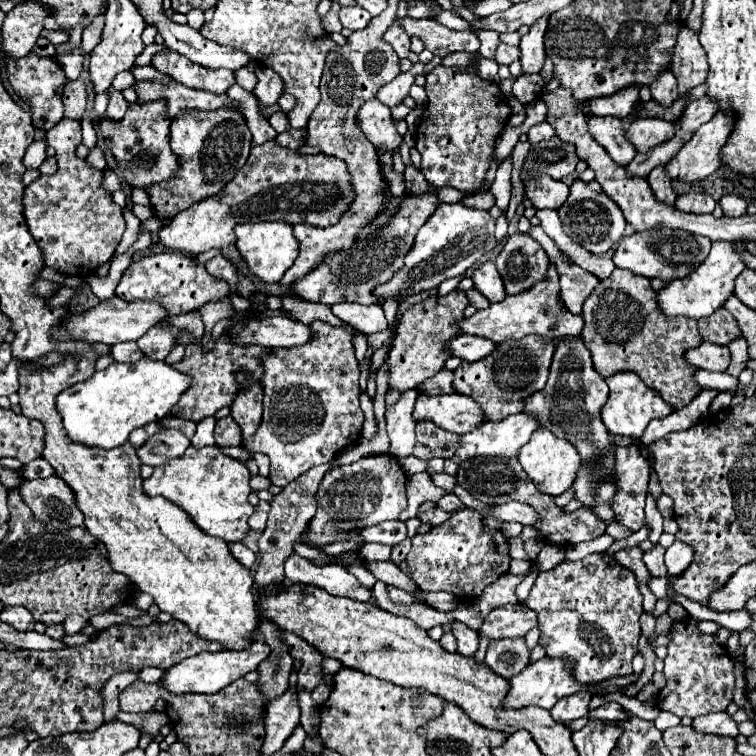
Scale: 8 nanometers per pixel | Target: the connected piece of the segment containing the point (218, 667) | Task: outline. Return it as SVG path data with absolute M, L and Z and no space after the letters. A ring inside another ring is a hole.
M257 640L253 642L249 648L245 650L223 650L223 652L203 652L199 656L191 656L179 664L175 664L173 668L165 670L163 676L163 684L171 694L185 694L185 692L199 692L199 694L215 694L219 690L223 690L227 684L231 684L233 680L245 676L247 672L253 672L267 656L269 656L271 648Z

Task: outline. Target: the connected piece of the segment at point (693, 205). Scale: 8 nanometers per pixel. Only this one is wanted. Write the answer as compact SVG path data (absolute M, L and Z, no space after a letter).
M687 192L681 194L675 202L675 208L681 212L691 212L691 214L711 214L713 208L717 206L717 202L707 196L707 194L699 194L699 192Z

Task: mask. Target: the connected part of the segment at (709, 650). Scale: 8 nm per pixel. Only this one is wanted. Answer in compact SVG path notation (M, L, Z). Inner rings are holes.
M679 620L671 626L671 642L669 654L665 658L665 686L657 694L655 706L659 710L671 712L679 718L697 718L711 712L723 712L733 700L735 674L733 674L733 658L727 650L713 638L705 636L697 628L697 620Z

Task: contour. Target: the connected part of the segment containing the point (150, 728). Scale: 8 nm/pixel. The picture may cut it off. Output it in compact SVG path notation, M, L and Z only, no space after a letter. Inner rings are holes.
M155 710L144 713L125 713L120 711L116 716L116 720L134 724L137 728L149 732L152 736L159 734L162 726L169 724L169 718L165 711Z

